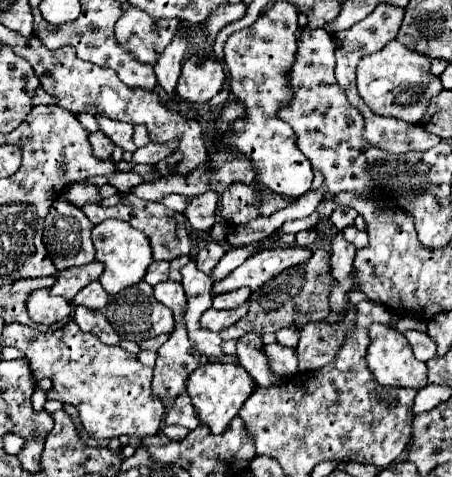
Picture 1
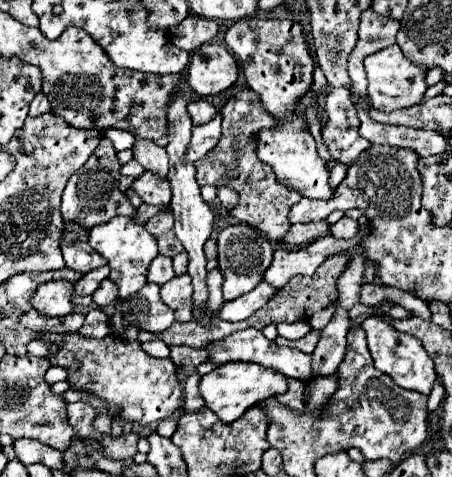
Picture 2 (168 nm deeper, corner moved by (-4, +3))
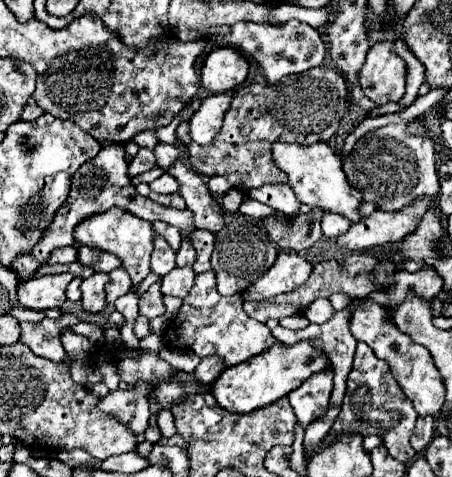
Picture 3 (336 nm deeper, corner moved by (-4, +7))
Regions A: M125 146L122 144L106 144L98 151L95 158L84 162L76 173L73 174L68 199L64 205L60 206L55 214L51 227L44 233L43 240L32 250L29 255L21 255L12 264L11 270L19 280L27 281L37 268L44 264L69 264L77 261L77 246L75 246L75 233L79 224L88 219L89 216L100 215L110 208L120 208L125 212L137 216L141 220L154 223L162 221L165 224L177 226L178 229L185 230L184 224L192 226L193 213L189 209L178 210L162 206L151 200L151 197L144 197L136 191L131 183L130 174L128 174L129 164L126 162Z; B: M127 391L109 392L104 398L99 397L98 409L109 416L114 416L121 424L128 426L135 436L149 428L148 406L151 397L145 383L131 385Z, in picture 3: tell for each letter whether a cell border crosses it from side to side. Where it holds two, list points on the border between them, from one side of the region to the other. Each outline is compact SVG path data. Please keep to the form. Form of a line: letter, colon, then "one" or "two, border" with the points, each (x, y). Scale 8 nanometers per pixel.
A: two, border (74, 246), (54, 247), (44, 260), (45, 263)
B: one

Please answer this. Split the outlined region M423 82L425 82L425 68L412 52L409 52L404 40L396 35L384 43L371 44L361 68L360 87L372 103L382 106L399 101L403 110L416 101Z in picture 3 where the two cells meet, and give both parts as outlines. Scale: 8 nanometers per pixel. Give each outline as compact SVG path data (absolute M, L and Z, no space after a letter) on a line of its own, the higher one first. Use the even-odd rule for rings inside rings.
M396 35L392 38L392 41L395 51L403 58L408 69L405 94L399 101L401 110L403 110L412 105L419 96L420 86L425 82L425 68L423 64L413 56L412 52L409 52L409 48L406 46L406 43L404 43L404 40L399 39Z
M392 39L373 43L361 68L361 90L377 106L398 102L405 94L407 72L407 64L395 51Z

